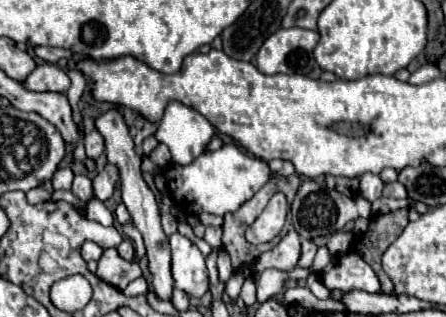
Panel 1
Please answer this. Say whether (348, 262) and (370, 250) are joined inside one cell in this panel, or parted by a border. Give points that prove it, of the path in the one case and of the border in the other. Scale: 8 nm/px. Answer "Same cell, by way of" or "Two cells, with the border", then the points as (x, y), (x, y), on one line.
Two cells, with the border (352, 250), (361, 254), (361, 257), (373, 268), (373, 271), (375, 271), (379, 278), (382, 292)

